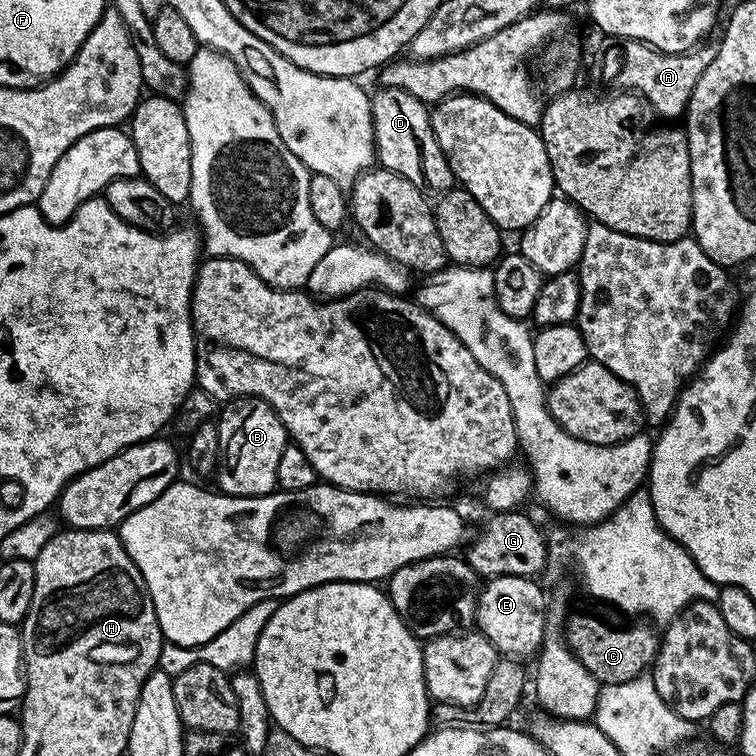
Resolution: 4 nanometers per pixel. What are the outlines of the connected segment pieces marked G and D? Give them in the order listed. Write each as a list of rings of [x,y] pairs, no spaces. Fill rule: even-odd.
[[[524,510],[498,512],[484,529],[475,533],[474,539],[467,545],[466,559],[476,575],[481,578],[494,576],[531,576],[539,577],[544,564],[549,563],[549,541],[544,540],[540,528],[524,513]]]
[[[381,87],[379,91],[377,96],[371,97],[379,167],[388,168],[394,174],[402,174],[406,182],[414,182],[414,186],[418,186],[418,190],[429,197],[443,196],[456,184],[456,176],[438,146],[438,138],[434,138],[429,105],[414,98],[414,94],[410,94],[405,88]]]

